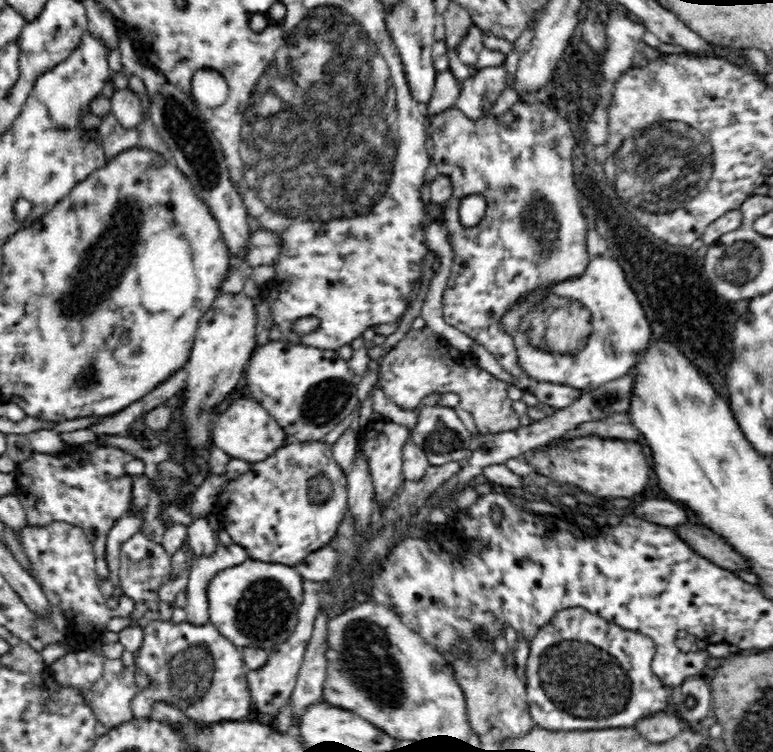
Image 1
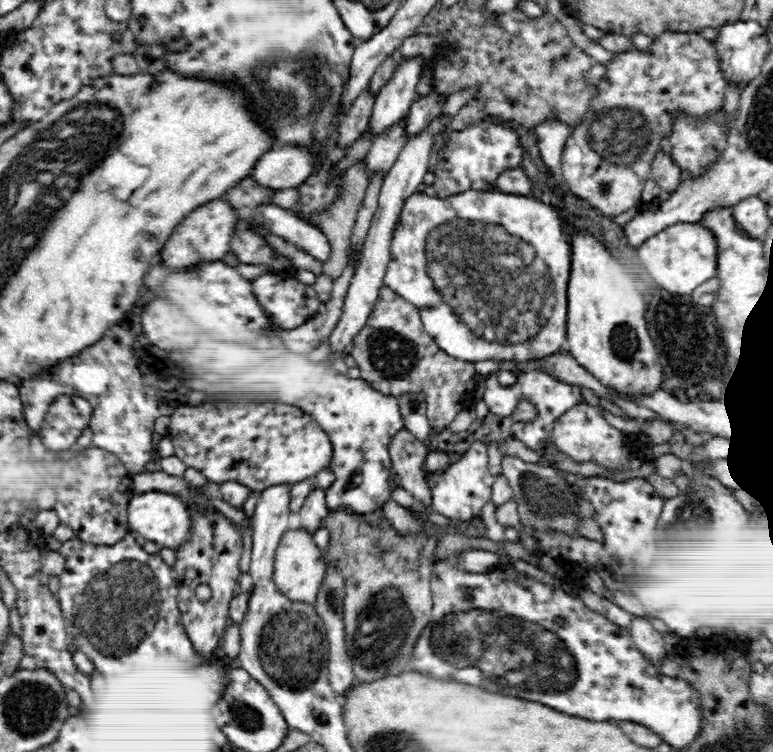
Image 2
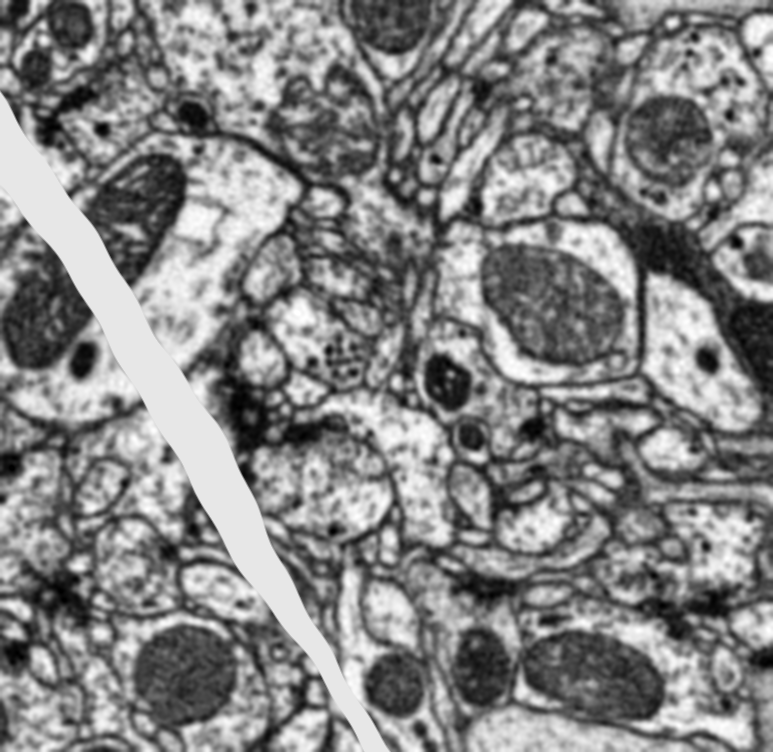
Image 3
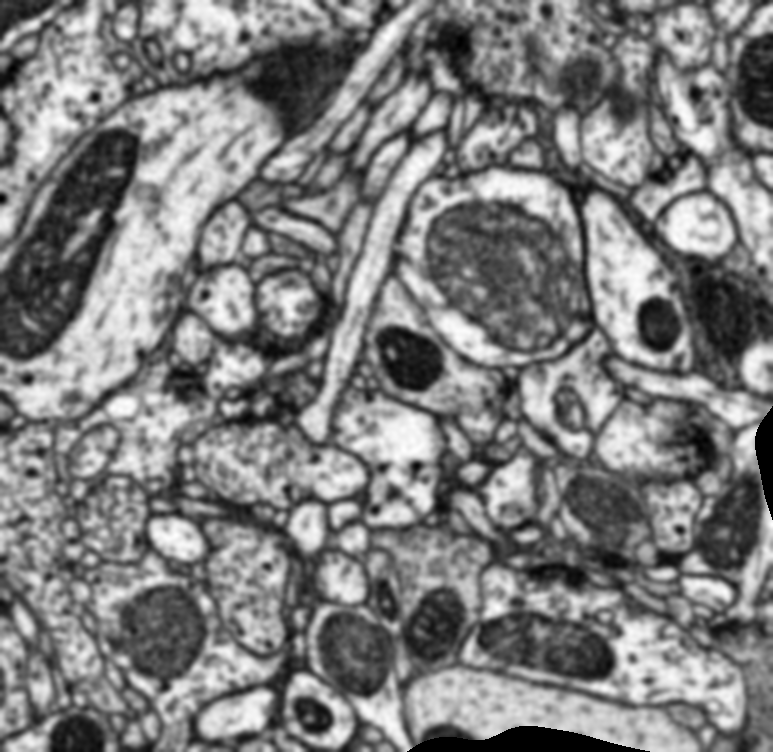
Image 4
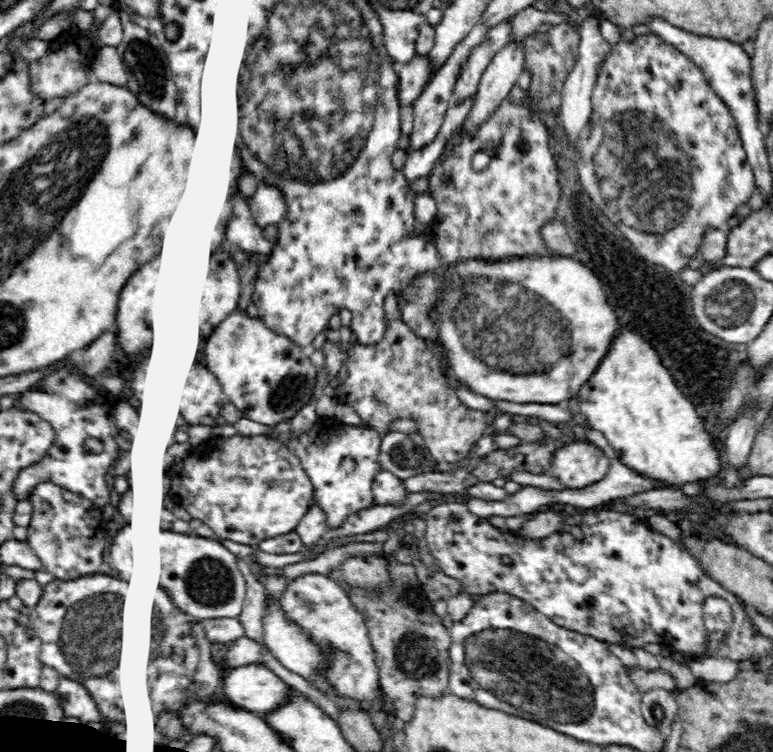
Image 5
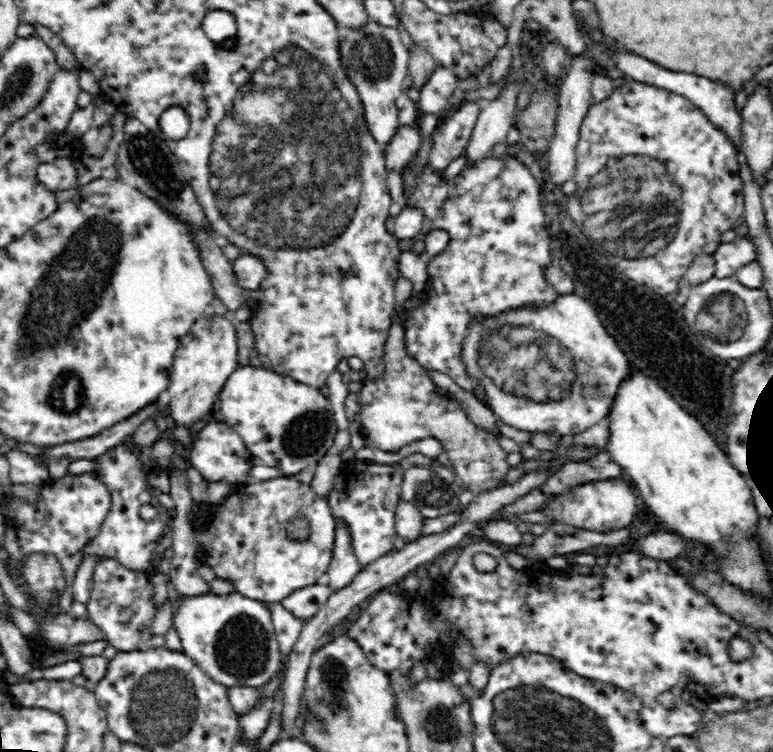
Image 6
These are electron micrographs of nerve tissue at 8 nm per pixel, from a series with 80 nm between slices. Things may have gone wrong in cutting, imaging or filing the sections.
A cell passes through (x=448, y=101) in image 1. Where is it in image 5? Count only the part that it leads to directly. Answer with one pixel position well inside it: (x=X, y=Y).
(x=413, y=78)

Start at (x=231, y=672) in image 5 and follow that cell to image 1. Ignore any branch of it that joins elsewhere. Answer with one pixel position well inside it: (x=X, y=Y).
(x=329, y=730)

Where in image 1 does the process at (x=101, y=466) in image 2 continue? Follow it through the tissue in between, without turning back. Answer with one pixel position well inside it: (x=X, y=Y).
(x=144, y=567)

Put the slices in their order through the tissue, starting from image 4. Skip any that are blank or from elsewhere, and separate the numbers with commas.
4, 2, 3, 5, 6, 1

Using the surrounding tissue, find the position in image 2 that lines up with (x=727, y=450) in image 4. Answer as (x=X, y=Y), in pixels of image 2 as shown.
(x=681, y=452)

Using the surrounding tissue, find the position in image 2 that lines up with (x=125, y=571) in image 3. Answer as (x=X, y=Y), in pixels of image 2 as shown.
(x=86, y=505)

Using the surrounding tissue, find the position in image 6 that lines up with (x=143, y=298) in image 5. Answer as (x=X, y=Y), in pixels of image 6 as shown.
(x=197, y=357)

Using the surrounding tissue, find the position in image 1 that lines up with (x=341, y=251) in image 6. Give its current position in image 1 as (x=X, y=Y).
(x=373, y=218)

